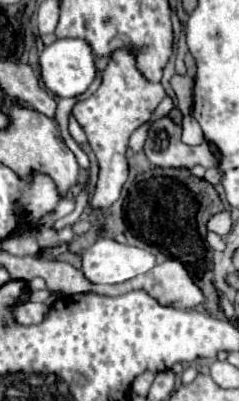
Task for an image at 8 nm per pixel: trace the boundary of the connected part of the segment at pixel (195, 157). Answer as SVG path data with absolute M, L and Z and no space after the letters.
M163 116L159 120L153 120L149 126L149 134L145 140L145 156L151 164L157 166L169 166L169 168L193 168L195 164L201 164L205 168L217 168L217 152L211 144L205 142L205 148L191 148L181 142L181 126L175 124L169 116Z

